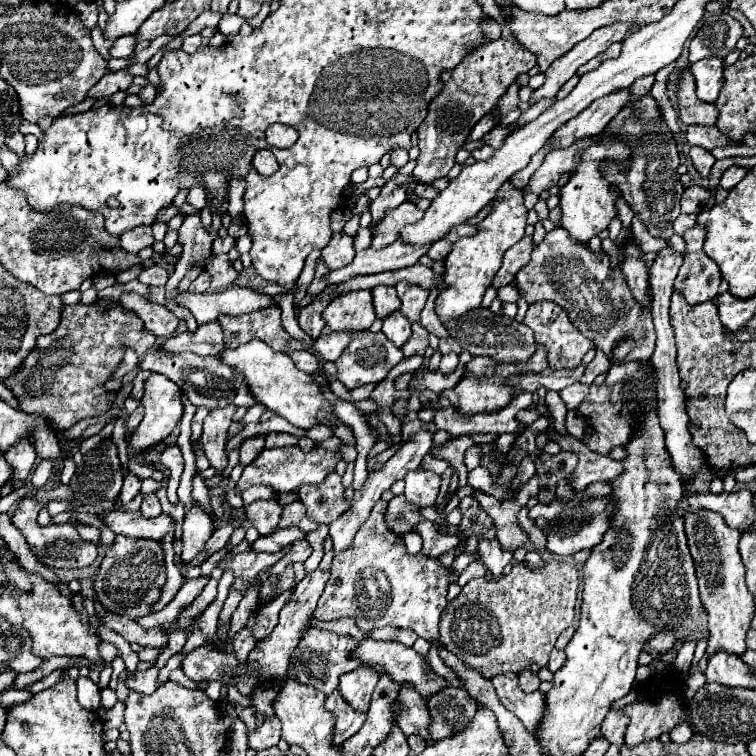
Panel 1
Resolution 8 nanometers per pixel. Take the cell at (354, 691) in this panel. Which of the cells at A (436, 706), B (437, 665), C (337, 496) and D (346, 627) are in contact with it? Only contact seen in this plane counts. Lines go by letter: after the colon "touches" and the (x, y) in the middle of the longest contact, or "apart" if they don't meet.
A: apart
B: apart
C: apart
D: apart

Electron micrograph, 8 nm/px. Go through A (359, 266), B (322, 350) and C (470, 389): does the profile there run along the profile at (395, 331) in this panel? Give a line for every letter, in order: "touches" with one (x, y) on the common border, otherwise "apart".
A: apart
B: apart
C: apart

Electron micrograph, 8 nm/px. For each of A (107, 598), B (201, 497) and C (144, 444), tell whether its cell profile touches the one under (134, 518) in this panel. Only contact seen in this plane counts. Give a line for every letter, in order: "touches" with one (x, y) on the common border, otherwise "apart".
A: touches (142, 537)
B: apart
C: apart

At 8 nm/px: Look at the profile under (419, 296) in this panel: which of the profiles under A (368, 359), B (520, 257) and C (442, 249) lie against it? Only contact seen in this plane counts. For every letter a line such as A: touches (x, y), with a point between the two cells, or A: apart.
A: apart
B: apart
C: apart

